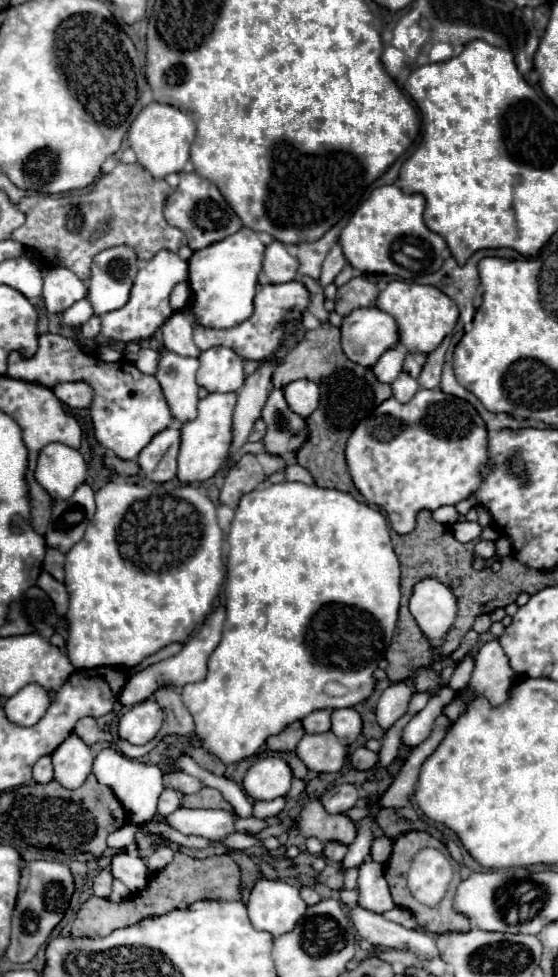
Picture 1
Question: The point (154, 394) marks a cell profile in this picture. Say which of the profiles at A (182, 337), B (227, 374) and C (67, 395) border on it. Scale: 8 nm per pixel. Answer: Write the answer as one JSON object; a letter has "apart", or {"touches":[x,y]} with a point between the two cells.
{"A":"apart","B":"apart","C":{"touches":[85,383]}}

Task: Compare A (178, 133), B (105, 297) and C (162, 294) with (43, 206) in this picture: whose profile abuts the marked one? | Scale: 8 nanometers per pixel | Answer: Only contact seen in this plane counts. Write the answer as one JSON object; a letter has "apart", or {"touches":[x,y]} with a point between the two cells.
{"A":{"touches":[147,170]},"B":{"touches":[112,247]},"C":{"touches":[157,252]}}

